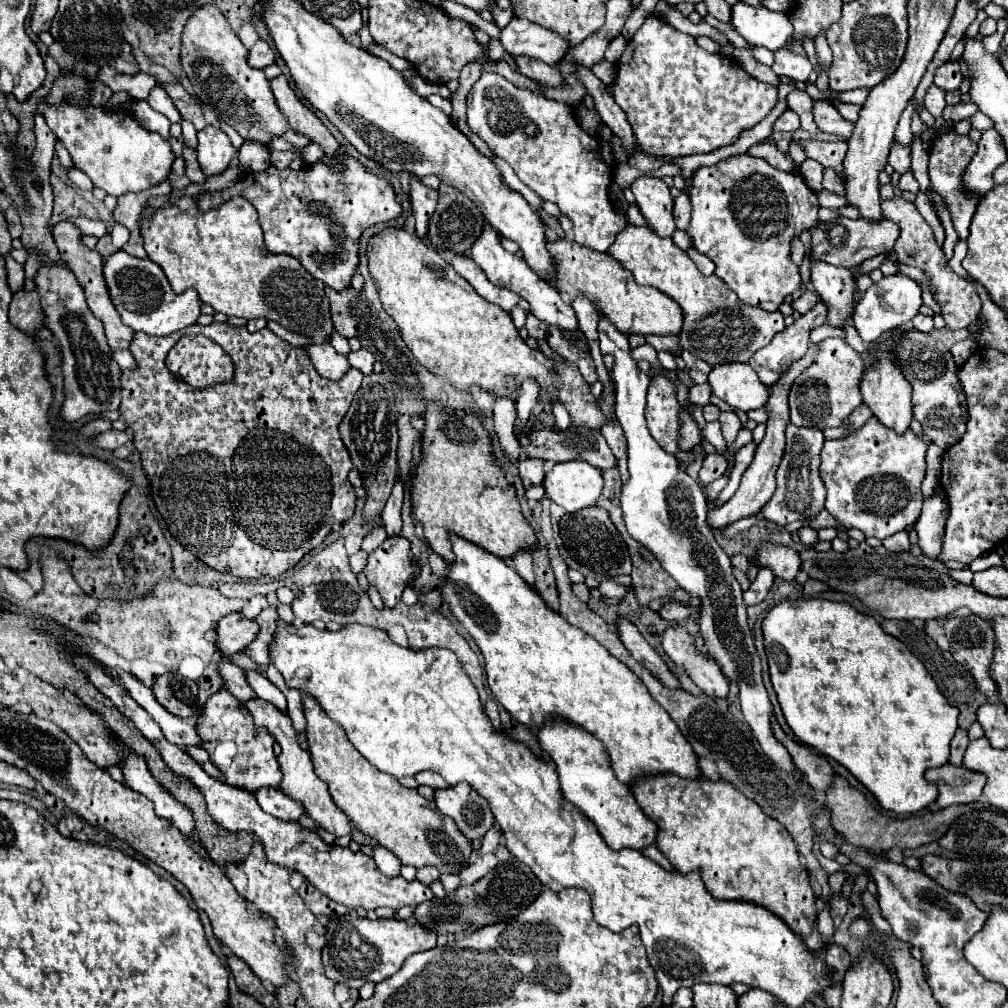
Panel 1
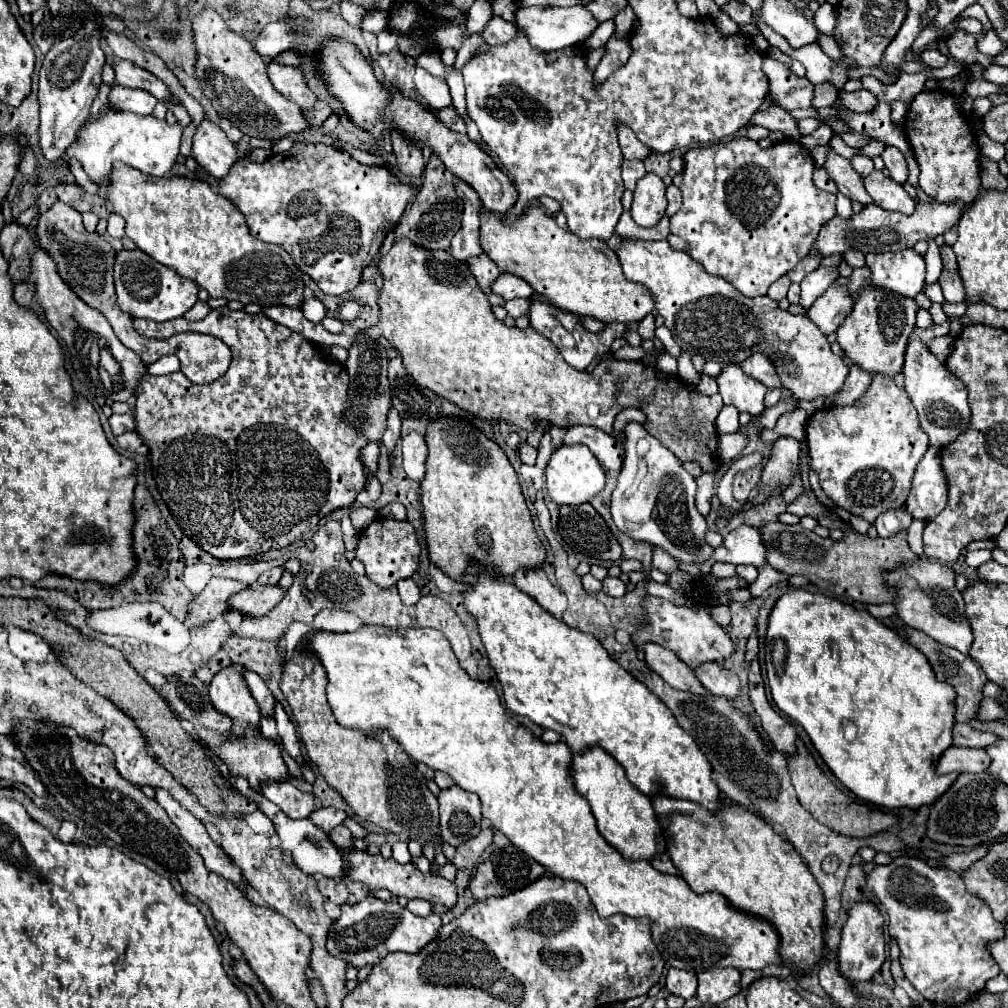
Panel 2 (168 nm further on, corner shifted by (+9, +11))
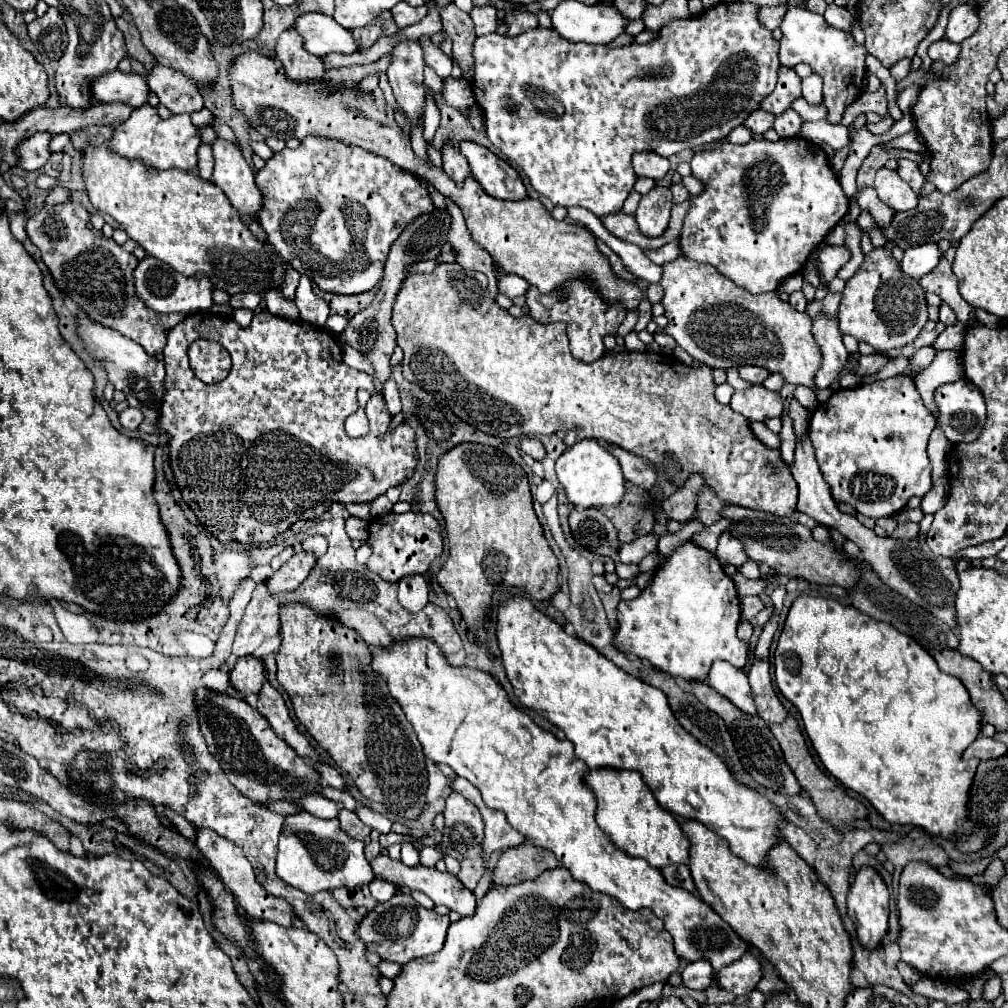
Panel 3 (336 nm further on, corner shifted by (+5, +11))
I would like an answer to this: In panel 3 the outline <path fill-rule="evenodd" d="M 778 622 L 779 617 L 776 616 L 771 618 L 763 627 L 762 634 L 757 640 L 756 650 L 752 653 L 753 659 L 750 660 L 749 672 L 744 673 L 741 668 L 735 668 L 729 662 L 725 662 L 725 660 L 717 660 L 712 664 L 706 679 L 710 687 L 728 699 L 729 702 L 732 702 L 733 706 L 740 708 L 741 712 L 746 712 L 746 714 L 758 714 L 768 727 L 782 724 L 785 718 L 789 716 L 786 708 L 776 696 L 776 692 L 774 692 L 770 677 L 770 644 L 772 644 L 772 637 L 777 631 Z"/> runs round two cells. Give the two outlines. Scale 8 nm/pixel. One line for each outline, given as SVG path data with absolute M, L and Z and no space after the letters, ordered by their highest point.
M776 616L771 618L763 627L762 634L757 640L756 650L752 653L753 659L750 660L749 672L747 672L757 714L768 727L782 724L785 718L789 716L786 708L774 692L770 677L770 644L772 644L772 637L777 631L778 622L779 617Z
M717 660L712 664L706 681L741 712L757 714L747 673L741 668L735 668L725 660Z

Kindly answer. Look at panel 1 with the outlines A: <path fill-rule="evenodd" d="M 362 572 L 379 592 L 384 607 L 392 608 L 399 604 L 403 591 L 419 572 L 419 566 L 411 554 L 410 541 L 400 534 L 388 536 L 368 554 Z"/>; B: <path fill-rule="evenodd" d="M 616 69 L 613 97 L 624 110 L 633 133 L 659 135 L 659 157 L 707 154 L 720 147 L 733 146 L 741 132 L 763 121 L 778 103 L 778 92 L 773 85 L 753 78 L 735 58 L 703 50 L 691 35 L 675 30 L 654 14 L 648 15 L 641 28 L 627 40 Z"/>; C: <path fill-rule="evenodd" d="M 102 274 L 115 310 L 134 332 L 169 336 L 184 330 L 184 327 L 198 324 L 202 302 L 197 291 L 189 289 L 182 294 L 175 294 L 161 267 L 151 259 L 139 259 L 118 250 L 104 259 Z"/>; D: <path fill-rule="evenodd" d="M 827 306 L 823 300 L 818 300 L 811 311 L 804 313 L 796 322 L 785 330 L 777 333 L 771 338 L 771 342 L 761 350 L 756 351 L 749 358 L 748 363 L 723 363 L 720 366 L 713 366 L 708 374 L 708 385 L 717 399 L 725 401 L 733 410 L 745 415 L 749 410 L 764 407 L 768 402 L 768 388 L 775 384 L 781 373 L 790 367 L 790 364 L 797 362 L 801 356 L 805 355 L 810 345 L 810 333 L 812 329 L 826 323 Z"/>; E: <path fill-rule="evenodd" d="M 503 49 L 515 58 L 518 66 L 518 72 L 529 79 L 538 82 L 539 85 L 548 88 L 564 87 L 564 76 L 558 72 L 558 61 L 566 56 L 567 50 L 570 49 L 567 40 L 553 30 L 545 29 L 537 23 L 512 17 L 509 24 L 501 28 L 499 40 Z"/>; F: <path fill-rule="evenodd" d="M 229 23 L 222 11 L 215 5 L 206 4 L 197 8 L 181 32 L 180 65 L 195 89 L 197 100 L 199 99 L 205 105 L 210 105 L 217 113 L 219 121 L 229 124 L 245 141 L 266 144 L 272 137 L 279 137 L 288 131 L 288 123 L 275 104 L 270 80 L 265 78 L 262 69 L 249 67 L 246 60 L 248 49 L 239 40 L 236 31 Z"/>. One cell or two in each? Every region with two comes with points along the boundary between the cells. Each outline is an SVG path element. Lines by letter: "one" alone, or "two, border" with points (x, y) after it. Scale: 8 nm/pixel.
A: one
B: one
C: one
D: two, border (747, 364), (757, 376), (767, 388)
E: two, border (515, 58), (517, 56), (526, 56), (557, 66)
F: one

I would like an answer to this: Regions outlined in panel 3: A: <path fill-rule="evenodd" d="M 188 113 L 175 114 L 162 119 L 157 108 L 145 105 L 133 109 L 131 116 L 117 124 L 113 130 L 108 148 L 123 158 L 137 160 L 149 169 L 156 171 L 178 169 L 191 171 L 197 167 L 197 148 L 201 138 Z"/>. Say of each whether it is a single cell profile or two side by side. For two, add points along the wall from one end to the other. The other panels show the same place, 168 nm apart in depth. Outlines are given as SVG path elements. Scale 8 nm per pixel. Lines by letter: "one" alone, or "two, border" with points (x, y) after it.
A: one

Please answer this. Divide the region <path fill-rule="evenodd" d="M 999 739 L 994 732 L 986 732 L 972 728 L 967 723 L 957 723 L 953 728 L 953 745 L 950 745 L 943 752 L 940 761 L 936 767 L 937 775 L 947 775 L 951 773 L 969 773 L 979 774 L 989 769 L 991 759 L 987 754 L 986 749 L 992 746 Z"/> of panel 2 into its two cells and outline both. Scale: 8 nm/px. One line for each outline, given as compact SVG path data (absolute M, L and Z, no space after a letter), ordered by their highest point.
M957 723L953 728L953 745L968 748L988 749L999 739L994 732L972 728L967 723Z
M950 745L943 752L936 767L936 772L937 775L951 773L975 775L989 769L990 763L990 755L987 754L986 749Z

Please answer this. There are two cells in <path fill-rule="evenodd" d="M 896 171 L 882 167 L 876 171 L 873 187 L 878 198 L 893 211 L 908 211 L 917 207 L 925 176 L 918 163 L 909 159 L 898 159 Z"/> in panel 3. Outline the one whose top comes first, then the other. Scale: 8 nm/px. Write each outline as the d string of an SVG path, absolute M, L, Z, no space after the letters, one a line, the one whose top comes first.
M904 158L898 159L897 162L898 168L896 172L898 176L900 176L904 182L907 182L917 195L920 195L921 188L925 183L925 176L920 172L918 163Z
M882 167L876 171L873 187L878 198L893 211L908 211L917 207L919 195L894 170Z

